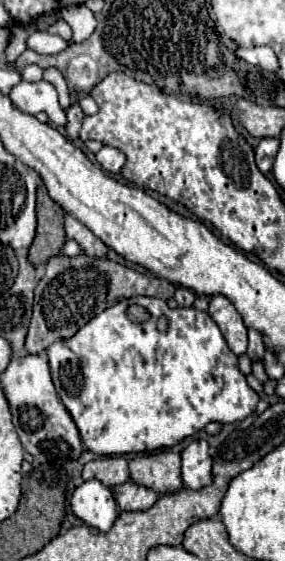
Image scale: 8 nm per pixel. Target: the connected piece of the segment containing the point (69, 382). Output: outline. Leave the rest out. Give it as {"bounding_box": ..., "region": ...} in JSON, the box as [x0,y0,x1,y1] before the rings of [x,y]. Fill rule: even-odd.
{"bounding_box":[47,296,259,456],"region":[[[135,296],[121,300],[117,306],[107,308],[103,314],[89,320],[73,338],[51,344],[47,354],[59,398],[75,420],[81,442],[97,456],[121,456],[171,448],[187,436],[203,430],[209,422],[231,424],[245,420],[259,402],[257,392],[249,388],[237,366],[237,356],[227,346],[215,320],[193,306],[169,308],[161,298]],[[131,304],[143,306],[149,312],[149,320],[129,320],[127,308]],[[161,316],[169,320],[165,332],[157,330],[157,320]]]}

